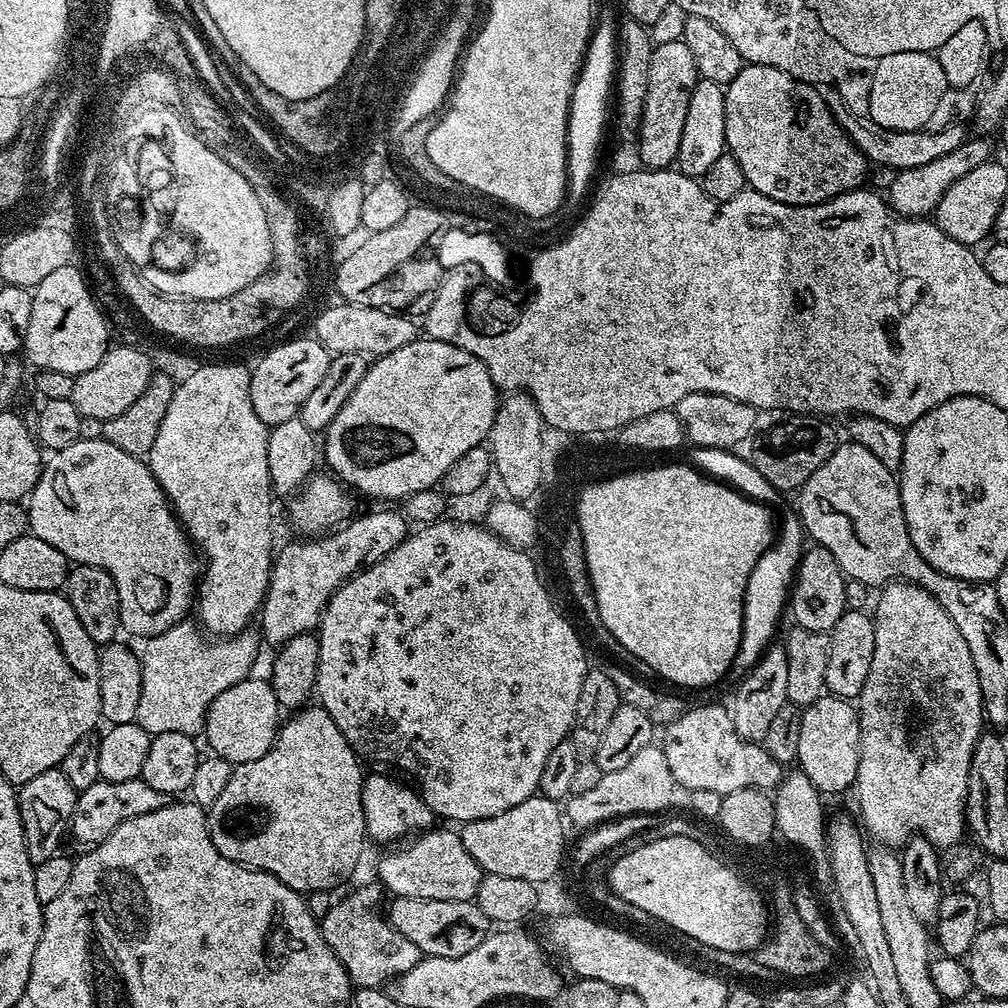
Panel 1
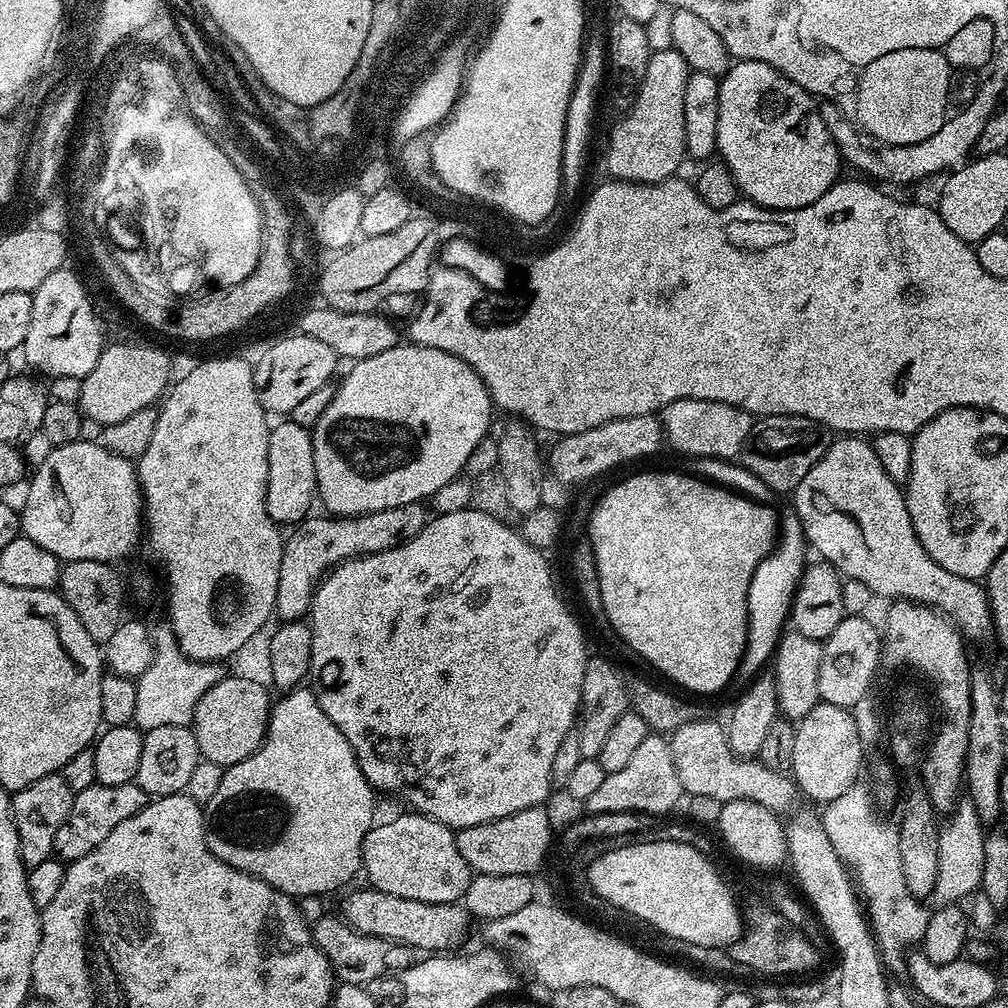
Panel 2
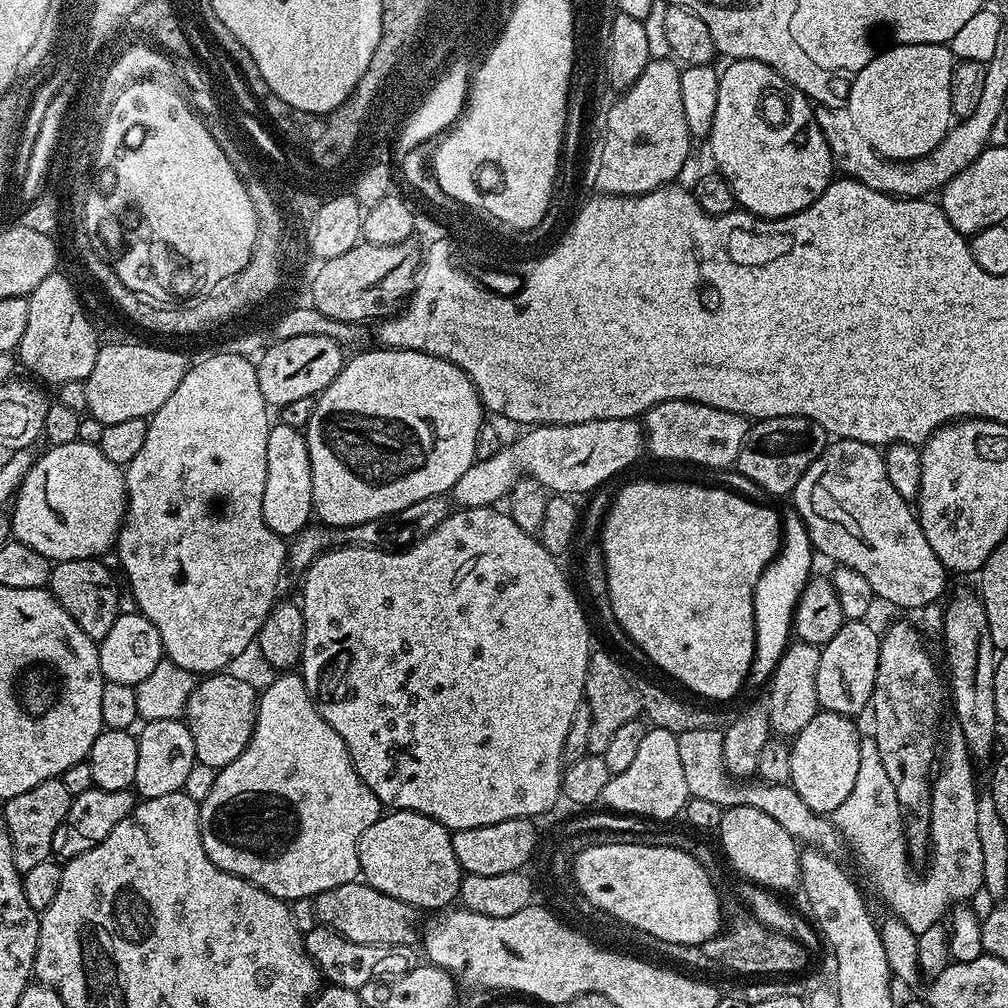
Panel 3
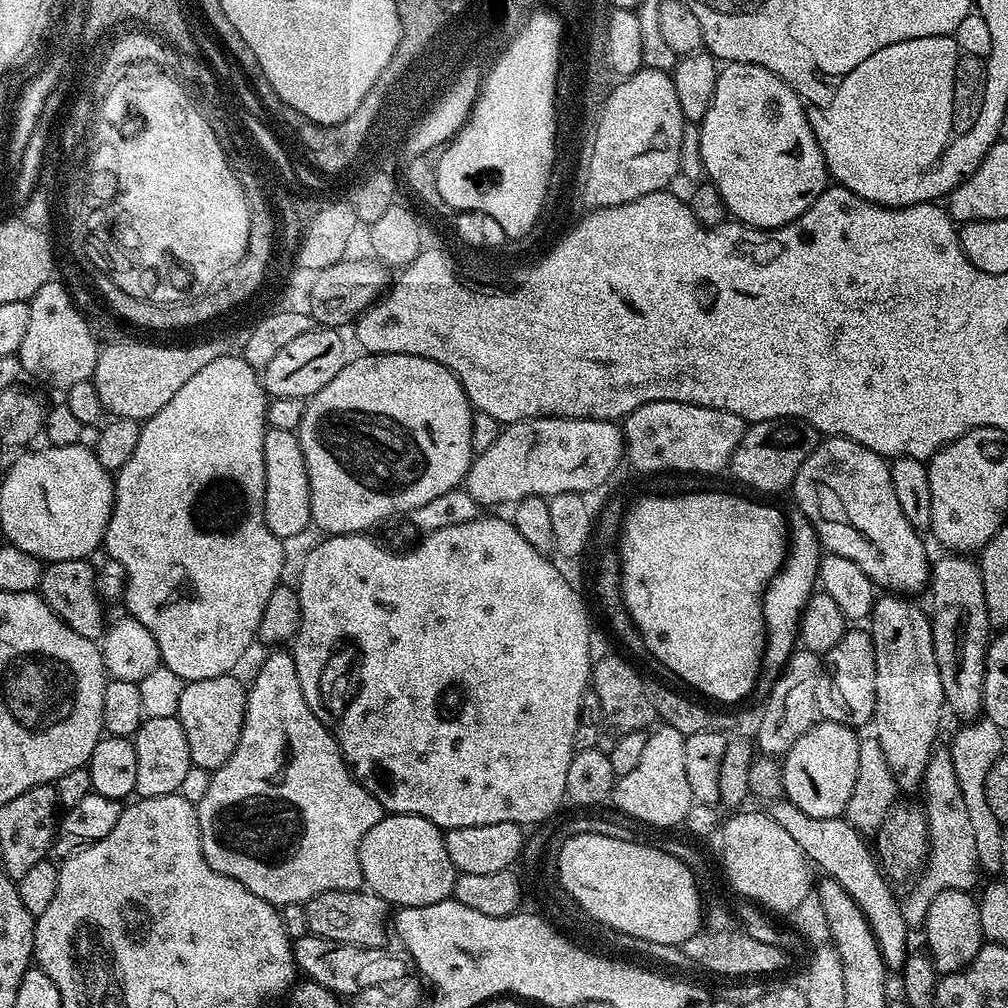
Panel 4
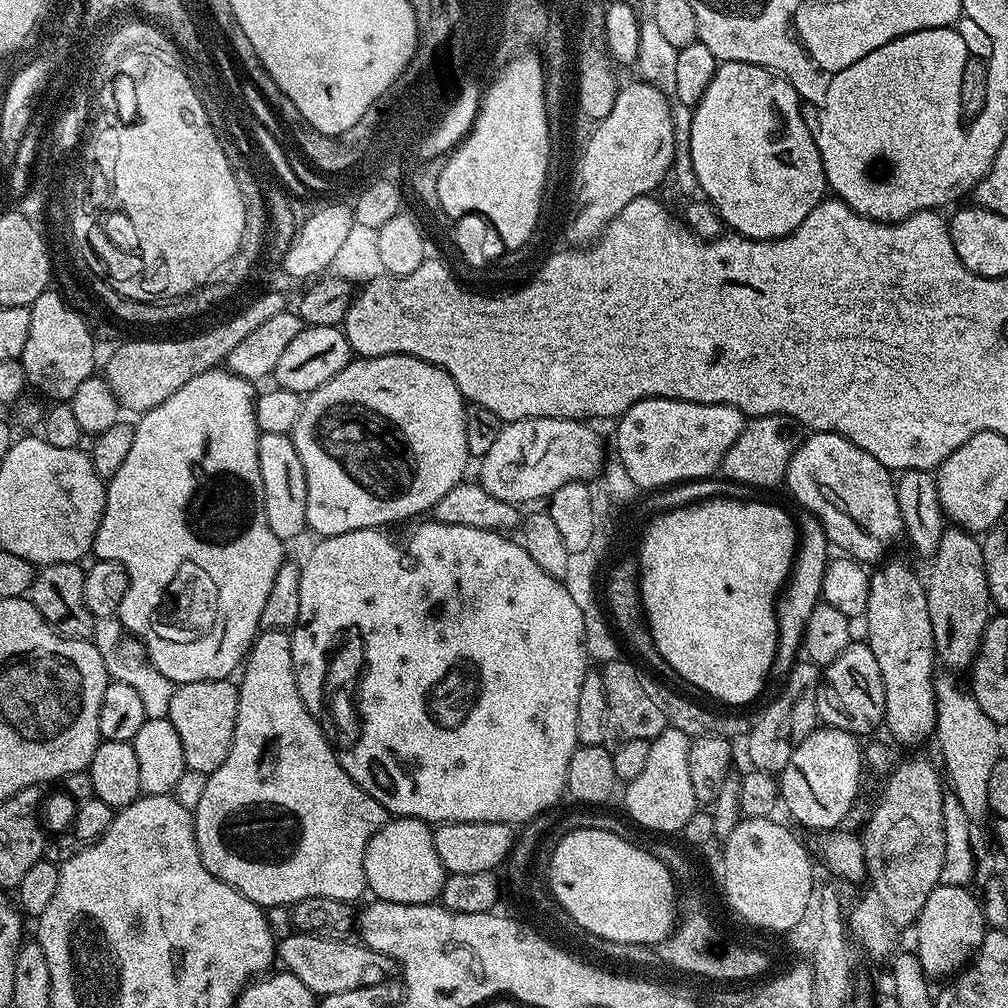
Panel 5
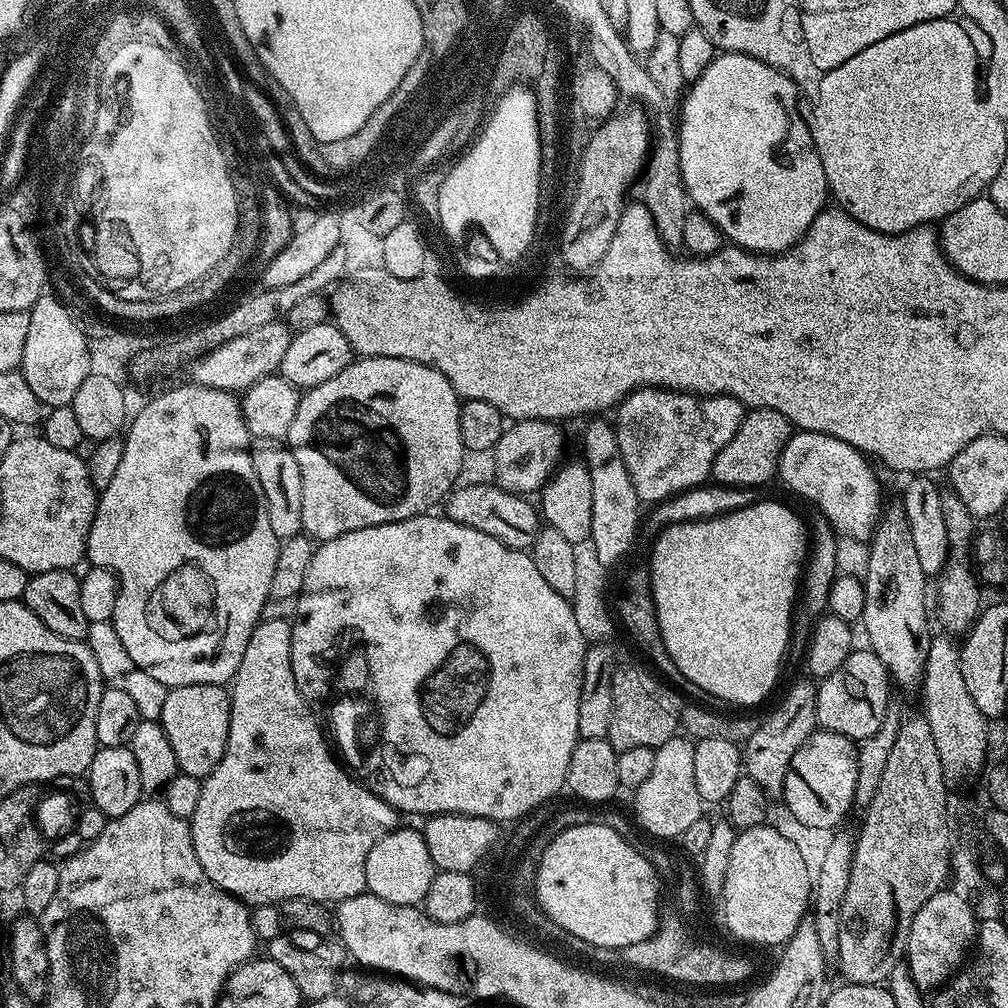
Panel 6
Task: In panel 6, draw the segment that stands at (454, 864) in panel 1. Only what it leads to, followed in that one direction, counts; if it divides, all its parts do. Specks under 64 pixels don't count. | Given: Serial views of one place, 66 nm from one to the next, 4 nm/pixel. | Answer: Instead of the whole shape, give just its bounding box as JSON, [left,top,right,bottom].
[366,826,437,906]

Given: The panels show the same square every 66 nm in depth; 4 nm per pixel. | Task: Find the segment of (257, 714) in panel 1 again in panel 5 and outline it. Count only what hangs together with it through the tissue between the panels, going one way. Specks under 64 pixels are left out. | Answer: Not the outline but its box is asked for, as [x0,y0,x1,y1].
[166,679,239,776]

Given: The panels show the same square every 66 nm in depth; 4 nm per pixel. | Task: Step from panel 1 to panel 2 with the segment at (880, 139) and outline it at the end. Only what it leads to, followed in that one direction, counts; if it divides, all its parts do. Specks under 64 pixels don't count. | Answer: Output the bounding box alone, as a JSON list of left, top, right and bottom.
[831,96,989,184]

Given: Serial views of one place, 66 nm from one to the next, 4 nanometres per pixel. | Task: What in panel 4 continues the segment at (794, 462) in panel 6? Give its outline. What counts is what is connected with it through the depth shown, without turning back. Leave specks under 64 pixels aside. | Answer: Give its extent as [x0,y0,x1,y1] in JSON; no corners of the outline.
[790,436,930,593]

